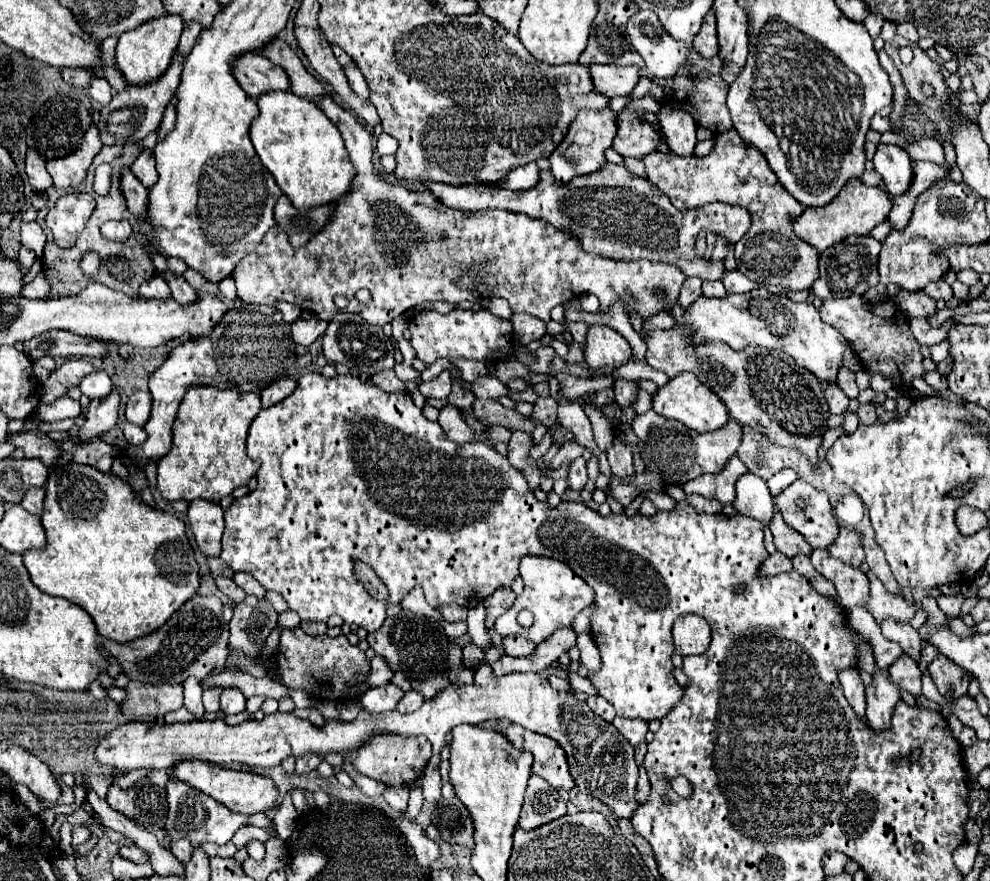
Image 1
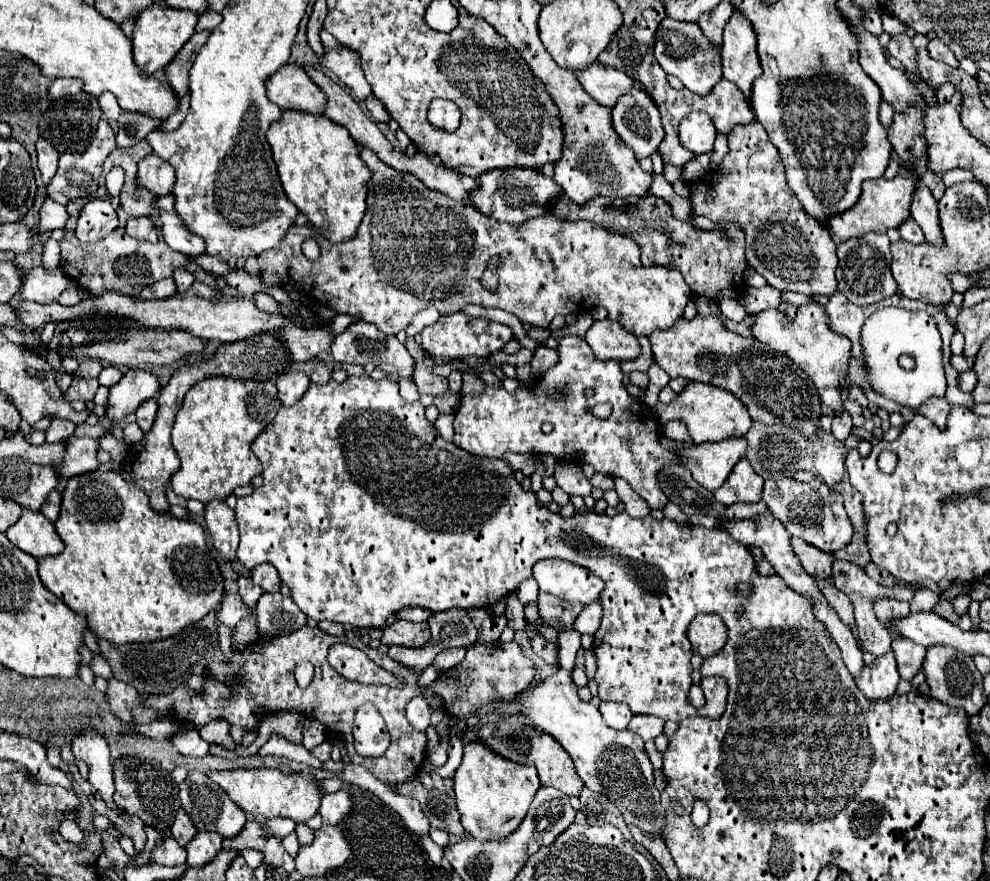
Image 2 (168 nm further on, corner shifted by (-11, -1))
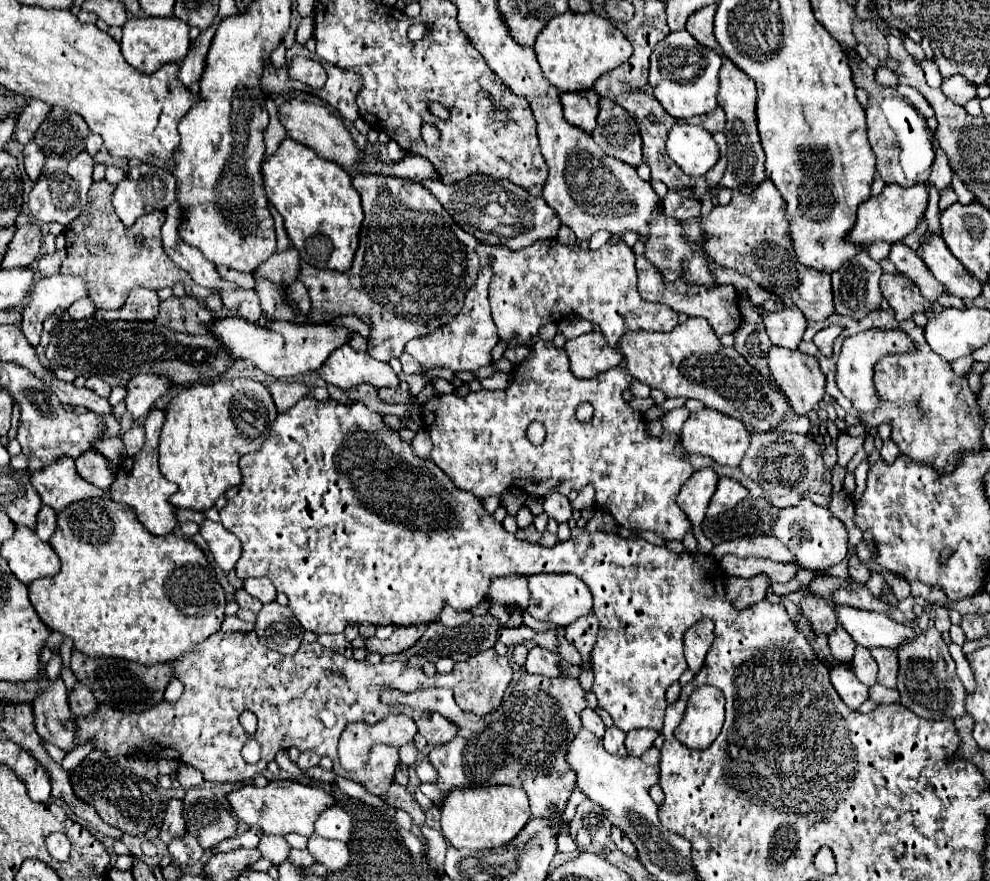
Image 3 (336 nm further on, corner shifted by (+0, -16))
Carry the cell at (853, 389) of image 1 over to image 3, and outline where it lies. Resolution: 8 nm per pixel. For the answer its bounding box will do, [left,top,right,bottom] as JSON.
[836,432,864,466]

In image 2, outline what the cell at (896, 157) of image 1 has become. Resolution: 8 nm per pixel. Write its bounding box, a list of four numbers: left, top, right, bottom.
[911,181,945,245]

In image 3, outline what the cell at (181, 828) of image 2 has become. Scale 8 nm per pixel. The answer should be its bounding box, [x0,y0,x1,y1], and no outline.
[158,800,186,844]

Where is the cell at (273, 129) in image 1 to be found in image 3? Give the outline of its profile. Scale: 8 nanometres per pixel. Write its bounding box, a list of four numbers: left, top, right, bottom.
[262,138,362,272]

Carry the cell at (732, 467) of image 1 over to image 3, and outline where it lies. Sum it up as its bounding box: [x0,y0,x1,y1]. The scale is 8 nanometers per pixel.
[706,478,748,518]

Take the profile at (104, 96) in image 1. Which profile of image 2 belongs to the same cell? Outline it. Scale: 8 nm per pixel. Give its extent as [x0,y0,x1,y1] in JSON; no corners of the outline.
[99,93,121,121]

